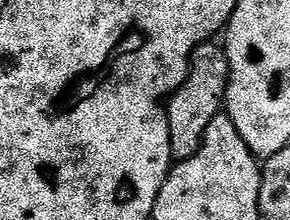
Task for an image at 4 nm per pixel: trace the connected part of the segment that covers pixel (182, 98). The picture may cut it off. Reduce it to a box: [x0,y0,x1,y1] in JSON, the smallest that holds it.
[167,40,230,162]

